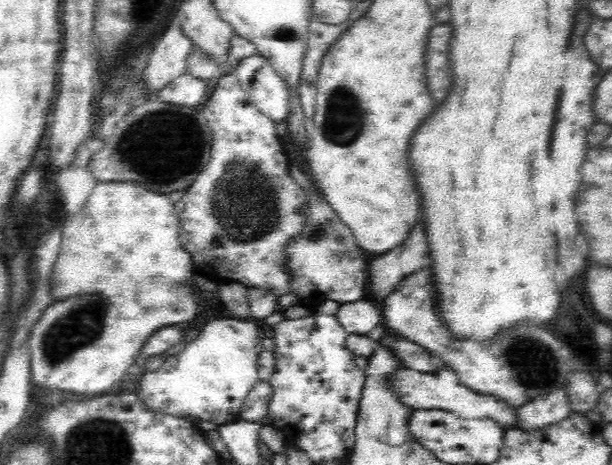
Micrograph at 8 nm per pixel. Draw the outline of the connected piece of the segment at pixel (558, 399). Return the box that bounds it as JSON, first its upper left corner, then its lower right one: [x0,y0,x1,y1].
[518,389,572,431]

